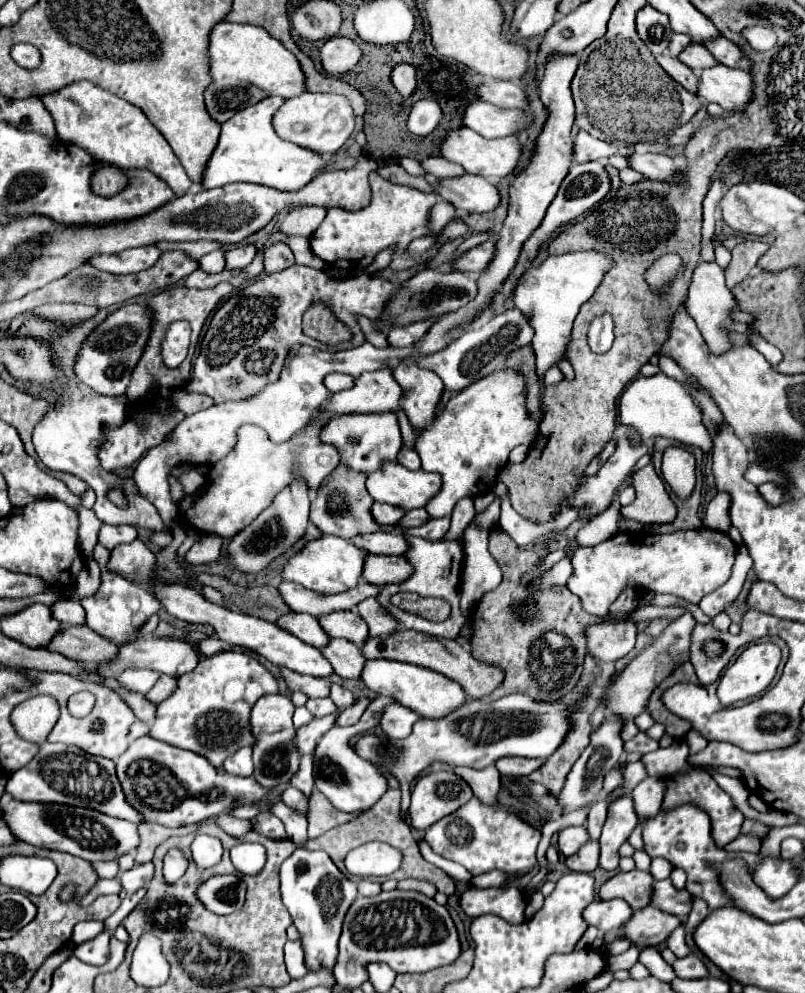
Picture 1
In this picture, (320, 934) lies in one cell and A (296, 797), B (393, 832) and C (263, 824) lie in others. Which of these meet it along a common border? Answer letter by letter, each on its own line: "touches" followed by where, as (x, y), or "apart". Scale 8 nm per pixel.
A: touches (292, 808)
B: touches (317, 849)
C: touches (281, 821)

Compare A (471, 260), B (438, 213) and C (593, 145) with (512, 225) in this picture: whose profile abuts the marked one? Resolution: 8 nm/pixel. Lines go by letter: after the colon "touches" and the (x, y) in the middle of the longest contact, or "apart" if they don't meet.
A: touches (490, 259)
B: apart
C: touches (573, 143)

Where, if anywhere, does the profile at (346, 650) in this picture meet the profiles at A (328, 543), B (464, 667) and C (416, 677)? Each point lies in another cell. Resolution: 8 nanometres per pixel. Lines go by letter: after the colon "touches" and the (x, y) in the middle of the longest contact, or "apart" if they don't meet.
A: apart
B: touches (362, 653)
C: touches (361, 670)

